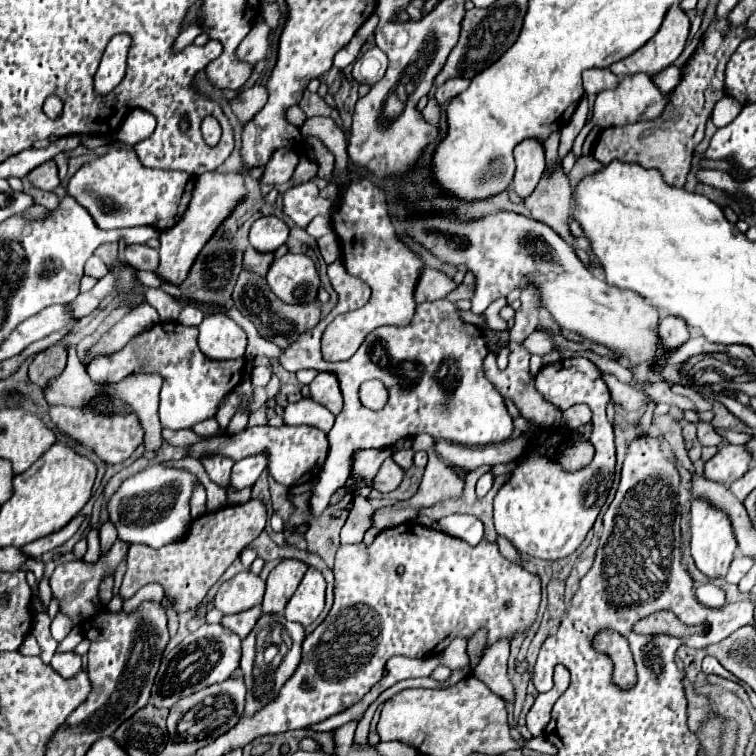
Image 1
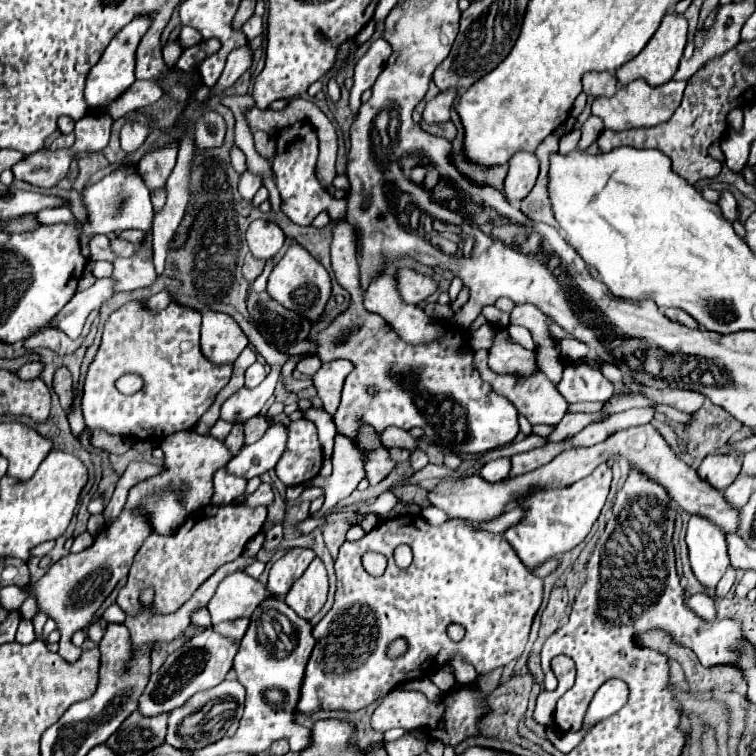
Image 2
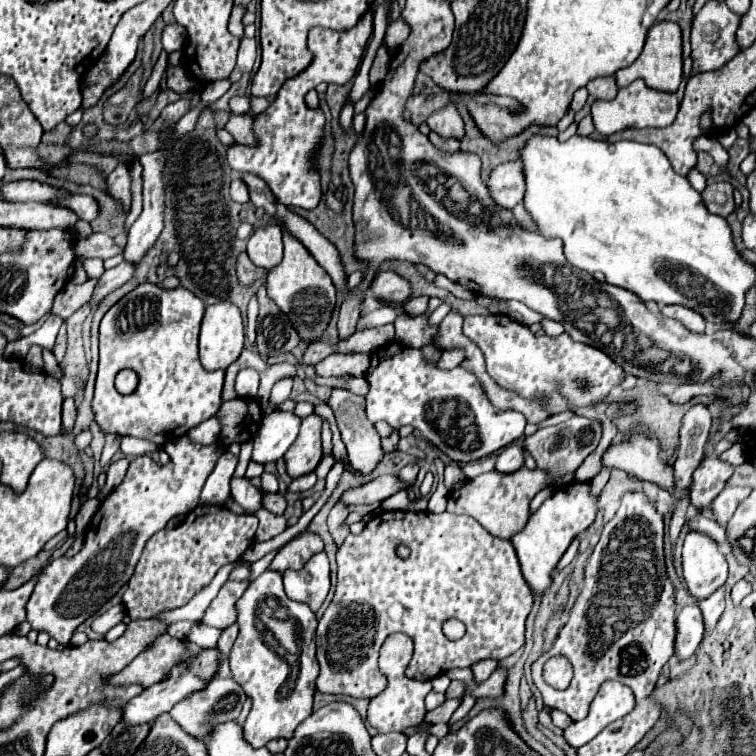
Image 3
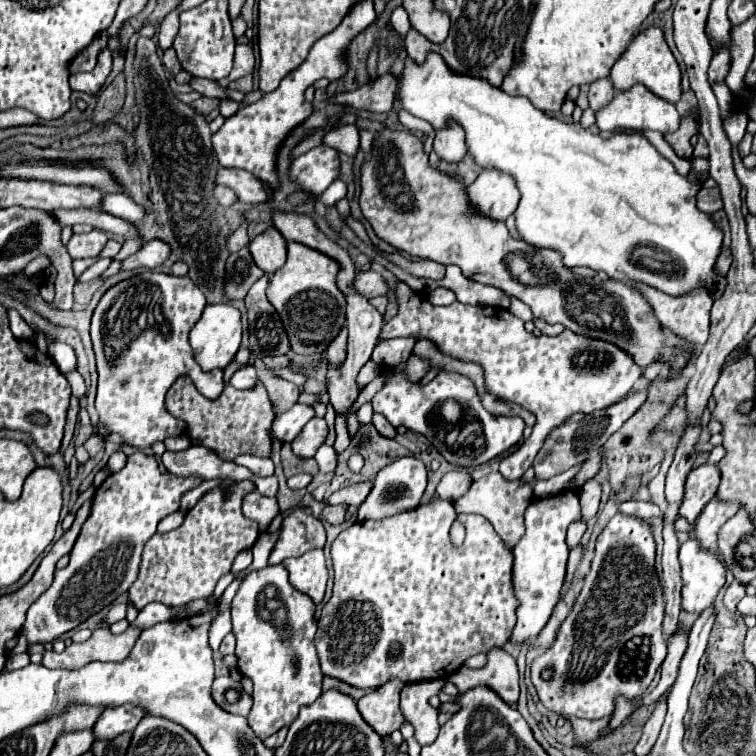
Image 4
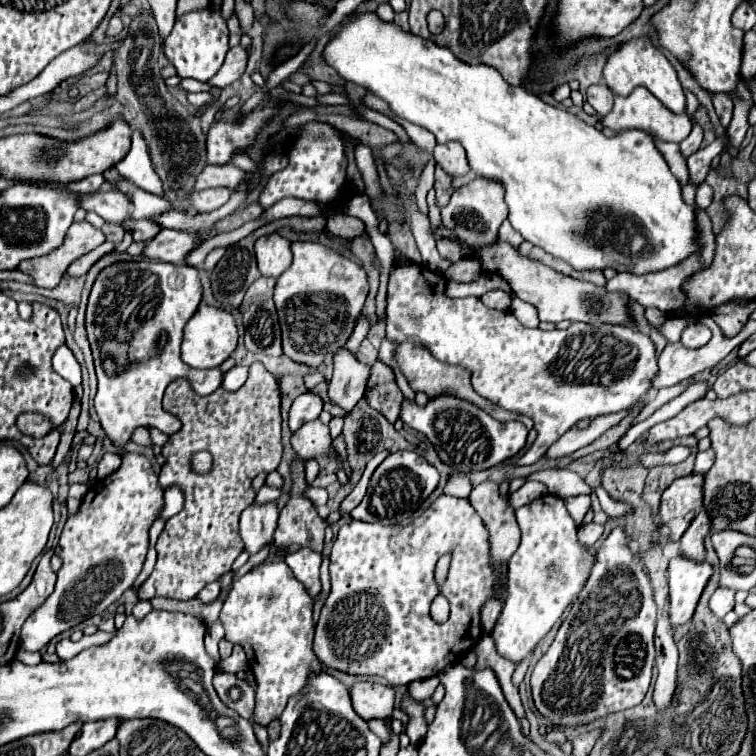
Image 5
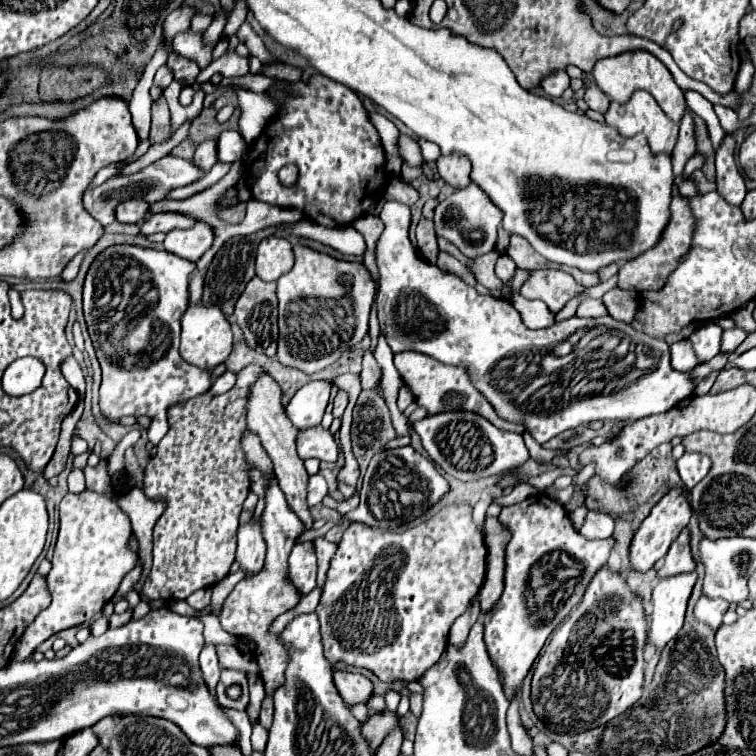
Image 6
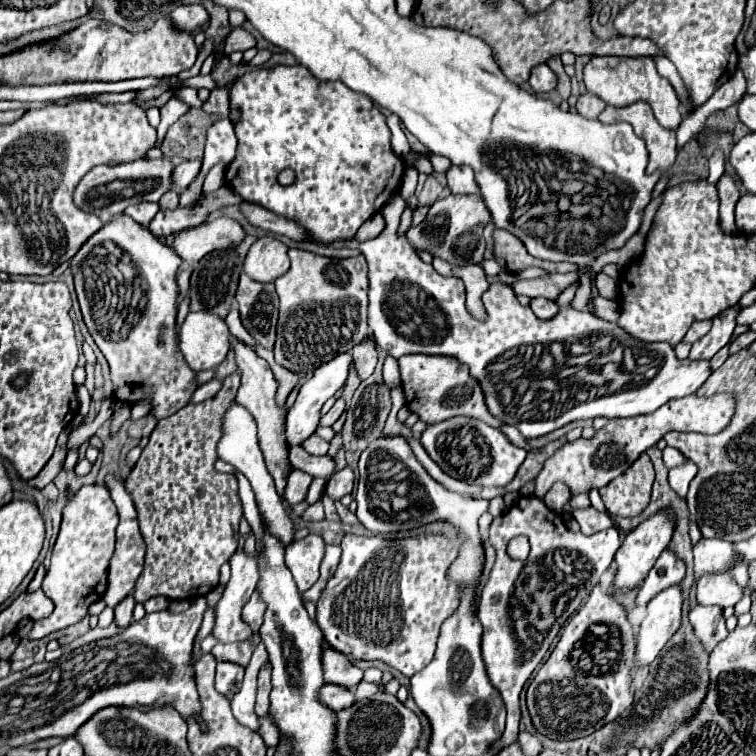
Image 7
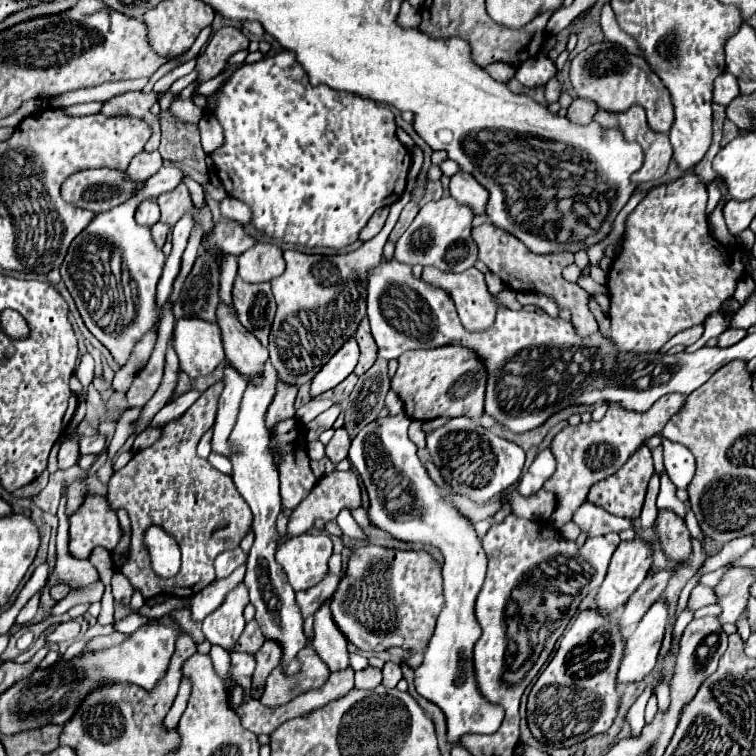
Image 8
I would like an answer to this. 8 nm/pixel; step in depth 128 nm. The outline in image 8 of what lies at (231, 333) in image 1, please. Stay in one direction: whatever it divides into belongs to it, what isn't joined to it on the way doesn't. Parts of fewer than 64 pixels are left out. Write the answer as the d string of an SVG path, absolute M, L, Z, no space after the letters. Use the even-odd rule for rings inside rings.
M182 318L174 326L172 346L180 360L180 368L192 378L210 374L224 362L224 348L220 330L212 322L198 318Z

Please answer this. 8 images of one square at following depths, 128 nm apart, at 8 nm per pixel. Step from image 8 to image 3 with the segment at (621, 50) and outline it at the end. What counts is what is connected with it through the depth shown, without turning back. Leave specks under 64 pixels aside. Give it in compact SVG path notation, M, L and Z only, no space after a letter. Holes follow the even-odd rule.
M656 22L646 36L644 48L640 56L626 68L616 72L616 82L620 88L632 84L634 80L642 78L650 88L660 92L676 92L678 84L682 80L682 40L680 40L680 28L674 22Z

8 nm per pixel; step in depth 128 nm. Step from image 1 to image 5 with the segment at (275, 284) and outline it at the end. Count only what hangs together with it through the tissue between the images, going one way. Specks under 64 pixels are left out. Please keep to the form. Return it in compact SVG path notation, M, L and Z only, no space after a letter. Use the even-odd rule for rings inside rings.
M292 242L292 254L294 254L292 266L278 278L274 288L274 302L282 328L282 352L294 362L318 368L326 360L326 350L328 356L340 352L346 346L348 338L352 336L354 324L360 318L368 296L368 278L362 266L322 244Z

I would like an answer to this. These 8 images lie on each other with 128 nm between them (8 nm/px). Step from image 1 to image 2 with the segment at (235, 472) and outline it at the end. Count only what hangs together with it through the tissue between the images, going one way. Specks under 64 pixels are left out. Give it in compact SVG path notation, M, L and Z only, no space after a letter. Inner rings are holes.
M270 420L270 426L264 432L264 436L254 444L244 446L234 456L236 476L252 478L272 470L280 460L282 452L286 450L286 442L288 442L288 426L282 422Z

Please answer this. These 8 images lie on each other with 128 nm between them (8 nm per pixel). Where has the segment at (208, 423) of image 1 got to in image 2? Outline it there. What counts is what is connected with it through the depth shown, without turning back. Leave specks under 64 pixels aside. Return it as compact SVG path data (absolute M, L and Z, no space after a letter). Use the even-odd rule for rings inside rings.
M218 420L218 422L212 426L210 434L212 434L214 438L218 438L218 440L224 440L224 438L228 436L228 432L232 430L232 426L234 426L234 422L224 422L224 420Z

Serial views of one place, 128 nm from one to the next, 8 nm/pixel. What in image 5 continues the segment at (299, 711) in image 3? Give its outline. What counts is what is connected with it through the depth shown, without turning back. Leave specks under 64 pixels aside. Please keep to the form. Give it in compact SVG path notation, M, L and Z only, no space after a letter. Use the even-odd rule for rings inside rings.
M274 562L254 568L234 582L224 600L220 622L226 630L226 640L240 644L248 656L250 668L258 680L254 720L266 726L272 718L282 714L288 698L306 686L308 672L320 670L320 662L312 652L312 598L294 578L286 562Z

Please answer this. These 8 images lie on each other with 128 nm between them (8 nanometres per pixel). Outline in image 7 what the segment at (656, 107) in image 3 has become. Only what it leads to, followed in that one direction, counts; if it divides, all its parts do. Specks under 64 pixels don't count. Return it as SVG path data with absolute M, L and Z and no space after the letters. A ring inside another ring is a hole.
M636 102L626 108L614 108L606 106L602 114L598 116L600 122L610 124L610 122L628 122L634 128L634 134L640 136L650 152L650 162L646 172L662 172L666 174L674 160L676 160L676 134L674 130L662 128L650 110L646 102Z

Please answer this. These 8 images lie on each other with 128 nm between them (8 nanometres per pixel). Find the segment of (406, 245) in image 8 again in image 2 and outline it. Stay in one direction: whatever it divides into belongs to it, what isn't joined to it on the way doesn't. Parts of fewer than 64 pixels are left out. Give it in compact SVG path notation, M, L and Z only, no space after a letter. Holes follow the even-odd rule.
M516 152L508 162L504 180L504 196L510 202L520 202L528 196L538 178L538 160L530 152Z

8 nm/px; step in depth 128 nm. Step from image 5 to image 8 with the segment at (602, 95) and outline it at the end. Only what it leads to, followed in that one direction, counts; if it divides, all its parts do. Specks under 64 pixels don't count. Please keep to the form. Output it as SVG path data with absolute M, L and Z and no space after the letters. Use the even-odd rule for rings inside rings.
M574 98L574 102L568 106L566 118L574 124L590 124L594 114L596 114L598 106L590 100L582 100L582 98Z

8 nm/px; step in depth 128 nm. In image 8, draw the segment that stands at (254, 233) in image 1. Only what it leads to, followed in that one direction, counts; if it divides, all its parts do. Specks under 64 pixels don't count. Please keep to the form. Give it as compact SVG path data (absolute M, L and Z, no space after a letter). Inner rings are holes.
M260 242L238 256L238 276L246 282L270 282L282 272L284 258L276 244Z

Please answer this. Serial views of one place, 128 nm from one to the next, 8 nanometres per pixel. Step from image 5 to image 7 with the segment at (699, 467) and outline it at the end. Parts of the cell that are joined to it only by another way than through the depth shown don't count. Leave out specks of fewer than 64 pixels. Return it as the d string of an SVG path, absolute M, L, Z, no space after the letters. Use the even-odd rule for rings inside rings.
M692 462L680 466L680 468L672 468L670 470L670 486L672 490L680 496L680 498L686 498L688 492L688 484L692 480L692 476L696 474L696 466Z

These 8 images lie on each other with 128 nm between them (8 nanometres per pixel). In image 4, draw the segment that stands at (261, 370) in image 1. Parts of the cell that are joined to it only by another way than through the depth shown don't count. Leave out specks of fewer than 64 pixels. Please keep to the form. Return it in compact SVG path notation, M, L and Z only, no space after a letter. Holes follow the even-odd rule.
M242 366L240 370L236 370L236 372L232 374L230 386L244 390L244 388L250 388L250 384L254 384L254 380L258 380L254 366Z

